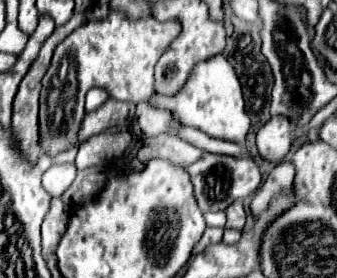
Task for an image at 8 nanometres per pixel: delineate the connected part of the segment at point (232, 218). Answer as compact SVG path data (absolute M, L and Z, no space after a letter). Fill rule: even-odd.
M235 200L227 210L227 228L243 230L245 226L245 210L243 210L243 200Z

